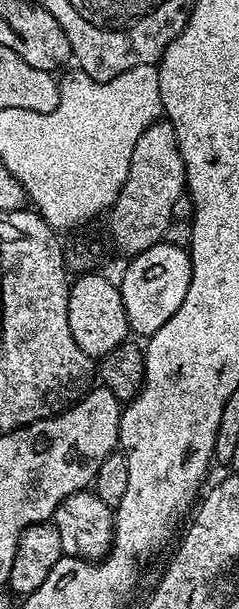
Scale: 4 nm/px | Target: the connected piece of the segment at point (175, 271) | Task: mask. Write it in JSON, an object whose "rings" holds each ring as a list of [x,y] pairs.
{"rings":[[[160,242],[149,250],[138,252],[126,261],[123,280],[118,281],[119,293],[125,306],[127,327],[142,338],[150,338],[177,314],[177,306],[185,302],[185,294],[191,281],[191,253],[178,244]]]}

